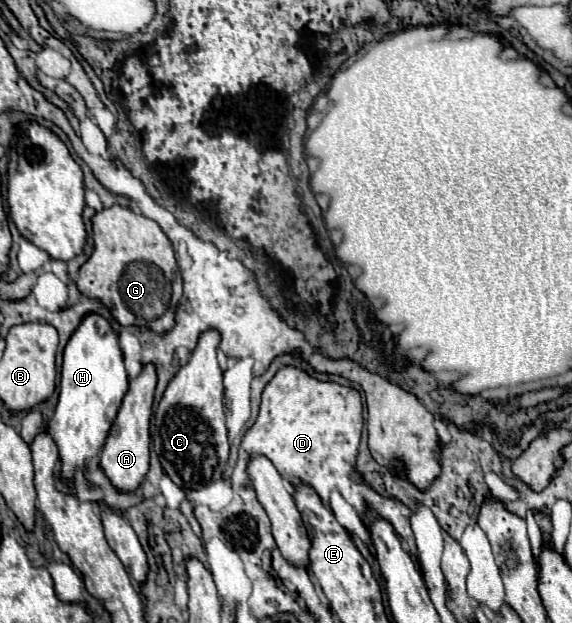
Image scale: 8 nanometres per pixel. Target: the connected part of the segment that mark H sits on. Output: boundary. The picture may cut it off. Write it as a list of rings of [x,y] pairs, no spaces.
[[[87,315],[65,347],[59,401],[47,423],[47,433],[59,449],[63,481],[73,481],[79,467],[87,467],[101,451],[125,393],[127,373],[117,335],[101,315]]]

